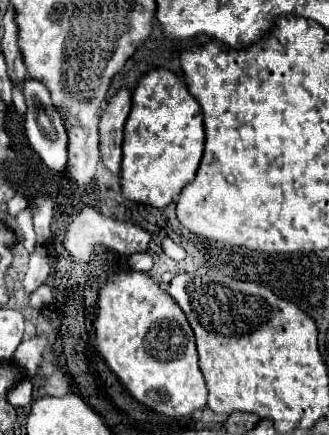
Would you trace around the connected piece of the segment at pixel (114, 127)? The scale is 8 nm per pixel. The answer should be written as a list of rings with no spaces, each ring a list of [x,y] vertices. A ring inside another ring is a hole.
[[[121,88],[107,102],[107,108],[99,120],[103,164],[115,176],[121,174],[121,142],[123,142],[123,126],[129,110],[131,110],[131,92],[127,88]]]

